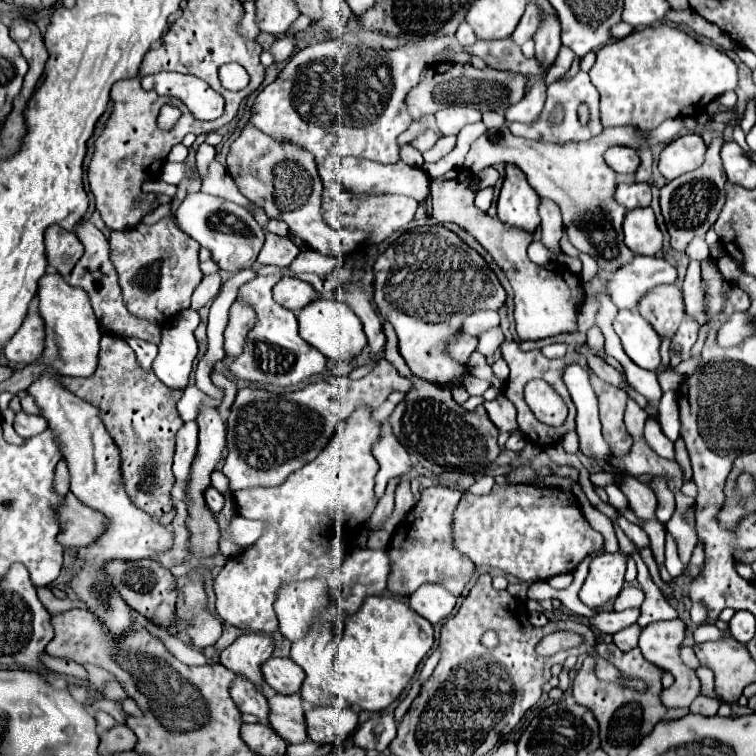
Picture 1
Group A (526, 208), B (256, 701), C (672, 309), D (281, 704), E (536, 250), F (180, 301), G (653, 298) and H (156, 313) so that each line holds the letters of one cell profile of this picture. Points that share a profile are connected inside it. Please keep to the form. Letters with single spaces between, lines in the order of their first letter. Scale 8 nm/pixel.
A
B
C G
D
E
F H

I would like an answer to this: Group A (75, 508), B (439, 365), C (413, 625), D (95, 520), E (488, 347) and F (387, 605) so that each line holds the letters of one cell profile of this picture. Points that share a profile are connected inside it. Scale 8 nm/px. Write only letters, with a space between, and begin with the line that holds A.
A D
B
C F
E

